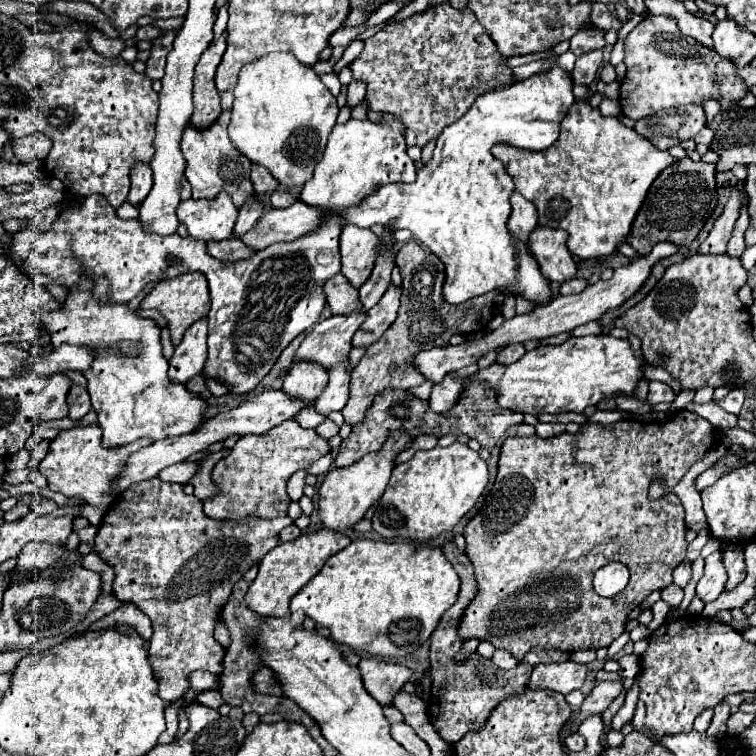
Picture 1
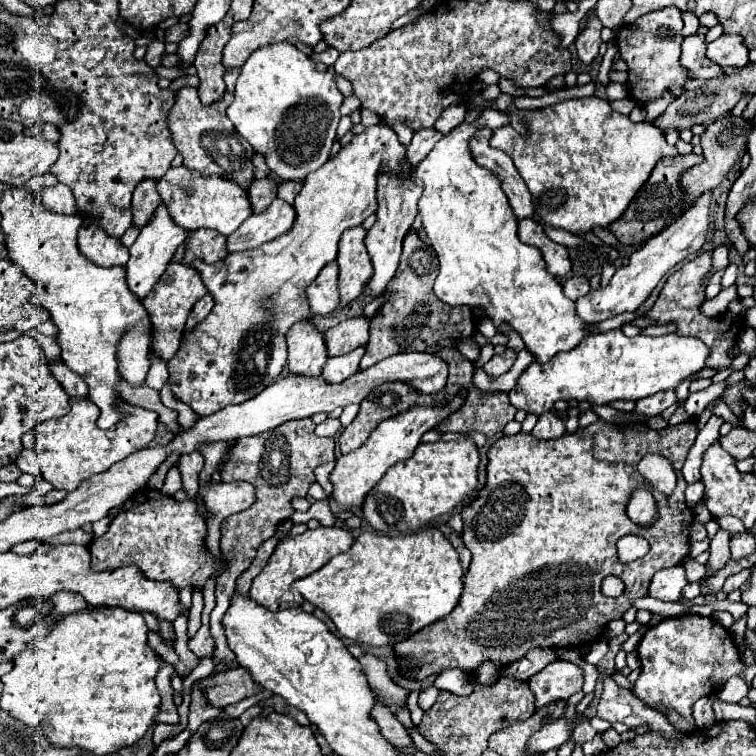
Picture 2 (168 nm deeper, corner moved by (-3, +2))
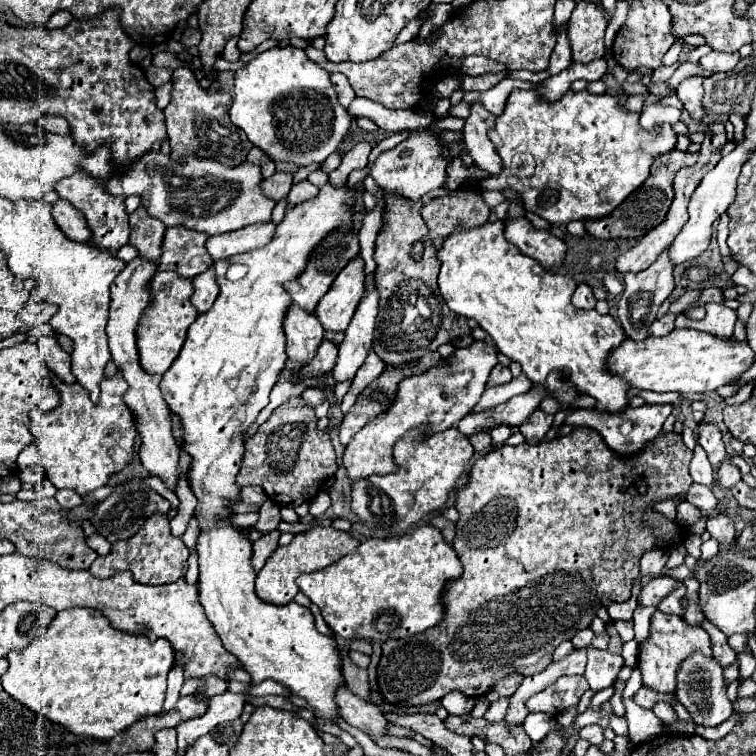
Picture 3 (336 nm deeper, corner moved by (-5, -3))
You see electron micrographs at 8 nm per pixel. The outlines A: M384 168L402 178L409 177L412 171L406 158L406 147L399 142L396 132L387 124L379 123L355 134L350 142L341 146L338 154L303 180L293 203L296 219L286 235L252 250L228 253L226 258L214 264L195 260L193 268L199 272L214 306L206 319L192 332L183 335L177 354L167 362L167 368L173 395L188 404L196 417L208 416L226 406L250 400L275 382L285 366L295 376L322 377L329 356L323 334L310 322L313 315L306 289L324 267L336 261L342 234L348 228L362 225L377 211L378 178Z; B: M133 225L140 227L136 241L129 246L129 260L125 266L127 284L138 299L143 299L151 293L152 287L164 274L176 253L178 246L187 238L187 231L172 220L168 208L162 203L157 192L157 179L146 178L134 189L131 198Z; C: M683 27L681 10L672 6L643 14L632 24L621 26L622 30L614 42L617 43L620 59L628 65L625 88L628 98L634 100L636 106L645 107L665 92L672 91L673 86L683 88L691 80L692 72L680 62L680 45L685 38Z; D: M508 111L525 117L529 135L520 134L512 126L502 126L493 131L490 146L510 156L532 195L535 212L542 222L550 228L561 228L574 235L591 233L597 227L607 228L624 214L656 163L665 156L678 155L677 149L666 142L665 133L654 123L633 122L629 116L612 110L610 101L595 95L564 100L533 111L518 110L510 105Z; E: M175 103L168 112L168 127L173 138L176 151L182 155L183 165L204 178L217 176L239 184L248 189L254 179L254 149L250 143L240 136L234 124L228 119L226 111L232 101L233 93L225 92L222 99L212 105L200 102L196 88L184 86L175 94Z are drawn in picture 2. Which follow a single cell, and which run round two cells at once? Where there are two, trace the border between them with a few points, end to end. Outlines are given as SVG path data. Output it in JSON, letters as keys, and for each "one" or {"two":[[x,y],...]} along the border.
{"A":{"two":[[309,320],[301,319],[287,332],[285,336],[287,348],[286,365]]},"B":{"two":[[161,202],[155,208],[150,219],[140,229]]},"C":"one","D":"one","E":"one"}

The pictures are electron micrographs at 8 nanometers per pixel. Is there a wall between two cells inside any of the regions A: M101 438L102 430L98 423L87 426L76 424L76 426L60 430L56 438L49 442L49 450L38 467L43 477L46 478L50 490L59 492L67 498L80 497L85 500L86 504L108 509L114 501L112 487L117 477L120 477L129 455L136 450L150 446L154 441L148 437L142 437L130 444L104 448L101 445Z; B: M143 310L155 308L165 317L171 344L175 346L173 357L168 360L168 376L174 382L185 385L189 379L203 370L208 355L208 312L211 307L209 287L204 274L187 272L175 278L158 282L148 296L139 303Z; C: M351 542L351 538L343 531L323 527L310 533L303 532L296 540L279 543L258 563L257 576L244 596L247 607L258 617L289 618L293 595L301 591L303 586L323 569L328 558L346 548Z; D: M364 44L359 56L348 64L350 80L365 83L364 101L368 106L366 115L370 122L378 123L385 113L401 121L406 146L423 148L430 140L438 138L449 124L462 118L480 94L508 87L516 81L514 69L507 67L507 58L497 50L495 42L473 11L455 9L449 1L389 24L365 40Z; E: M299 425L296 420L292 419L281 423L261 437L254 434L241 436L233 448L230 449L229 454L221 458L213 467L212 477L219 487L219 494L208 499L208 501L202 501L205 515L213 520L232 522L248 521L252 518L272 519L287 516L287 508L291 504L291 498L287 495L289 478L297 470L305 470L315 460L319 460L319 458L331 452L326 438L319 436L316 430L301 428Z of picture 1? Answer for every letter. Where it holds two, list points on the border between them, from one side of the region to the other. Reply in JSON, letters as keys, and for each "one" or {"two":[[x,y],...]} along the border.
{"A":"one","B":{"two":[[206,317],[199,317],[184,332],[177,346]]},"C":"one","D":"one","E":"one"}

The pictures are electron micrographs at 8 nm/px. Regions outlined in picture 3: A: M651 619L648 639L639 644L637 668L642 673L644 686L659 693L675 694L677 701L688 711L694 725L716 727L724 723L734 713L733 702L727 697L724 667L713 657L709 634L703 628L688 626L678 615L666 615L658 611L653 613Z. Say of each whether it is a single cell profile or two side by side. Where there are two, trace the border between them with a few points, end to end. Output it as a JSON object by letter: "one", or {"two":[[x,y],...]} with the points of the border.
{"A":{"two":[[712,656],[704,655],[700,651],[692,652],[676,669],[675,693]]}}

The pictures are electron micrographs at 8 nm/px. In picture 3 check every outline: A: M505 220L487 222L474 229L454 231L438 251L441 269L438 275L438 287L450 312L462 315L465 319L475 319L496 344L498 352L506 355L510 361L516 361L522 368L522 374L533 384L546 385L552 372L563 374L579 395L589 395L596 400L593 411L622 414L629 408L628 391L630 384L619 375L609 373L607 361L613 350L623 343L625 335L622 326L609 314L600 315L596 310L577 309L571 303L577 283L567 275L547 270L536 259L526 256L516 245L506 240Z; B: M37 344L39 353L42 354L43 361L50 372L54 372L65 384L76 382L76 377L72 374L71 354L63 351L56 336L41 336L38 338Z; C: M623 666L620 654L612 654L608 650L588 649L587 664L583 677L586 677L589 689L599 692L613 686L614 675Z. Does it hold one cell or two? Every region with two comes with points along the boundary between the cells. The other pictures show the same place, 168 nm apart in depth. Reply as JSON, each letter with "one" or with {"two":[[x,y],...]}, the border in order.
{"A":"one","B":"one","C":"one"}

